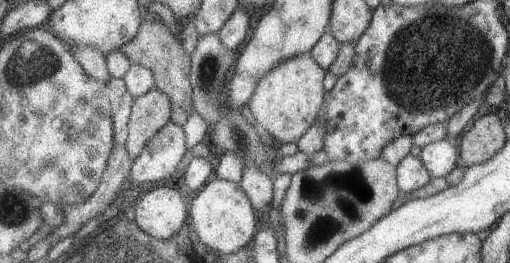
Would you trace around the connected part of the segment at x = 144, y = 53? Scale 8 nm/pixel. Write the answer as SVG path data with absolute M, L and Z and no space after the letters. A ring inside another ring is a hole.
M142 19L137 34L127 44L118 48L133 65L148 68L153 75L158 91L168 96L170 102L170 122L182 127L192 109L192 88L189 82L190 54L183 49L180 39L161 20Z

